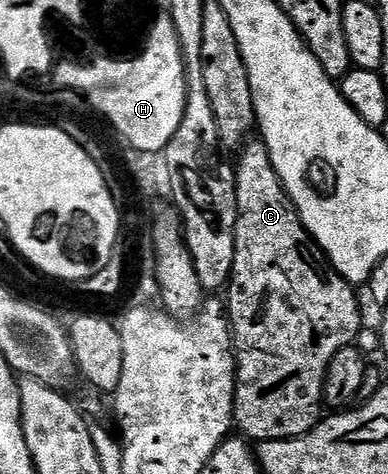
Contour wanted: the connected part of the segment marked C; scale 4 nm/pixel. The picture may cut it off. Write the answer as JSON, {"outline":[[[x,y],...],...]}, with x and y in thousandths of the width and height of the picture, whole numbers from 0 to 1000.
{"outline":[[[673,293],[639,295],[613,331],[616,348],[611,340],[603,350],[616,447],[606,473],[606,544],[580,618],[580,652],[590,662],[606,747],[601,897],[647,935],[742,930],[784,922],[822,895],[822,861],[838,854],[832,816],[848,766],[869,741],[912,722],[941,677],[925,662],[918,603],[856,563],[822,515],[781,477],[755,420],[735,403],[704,352],[688,304]]]}

